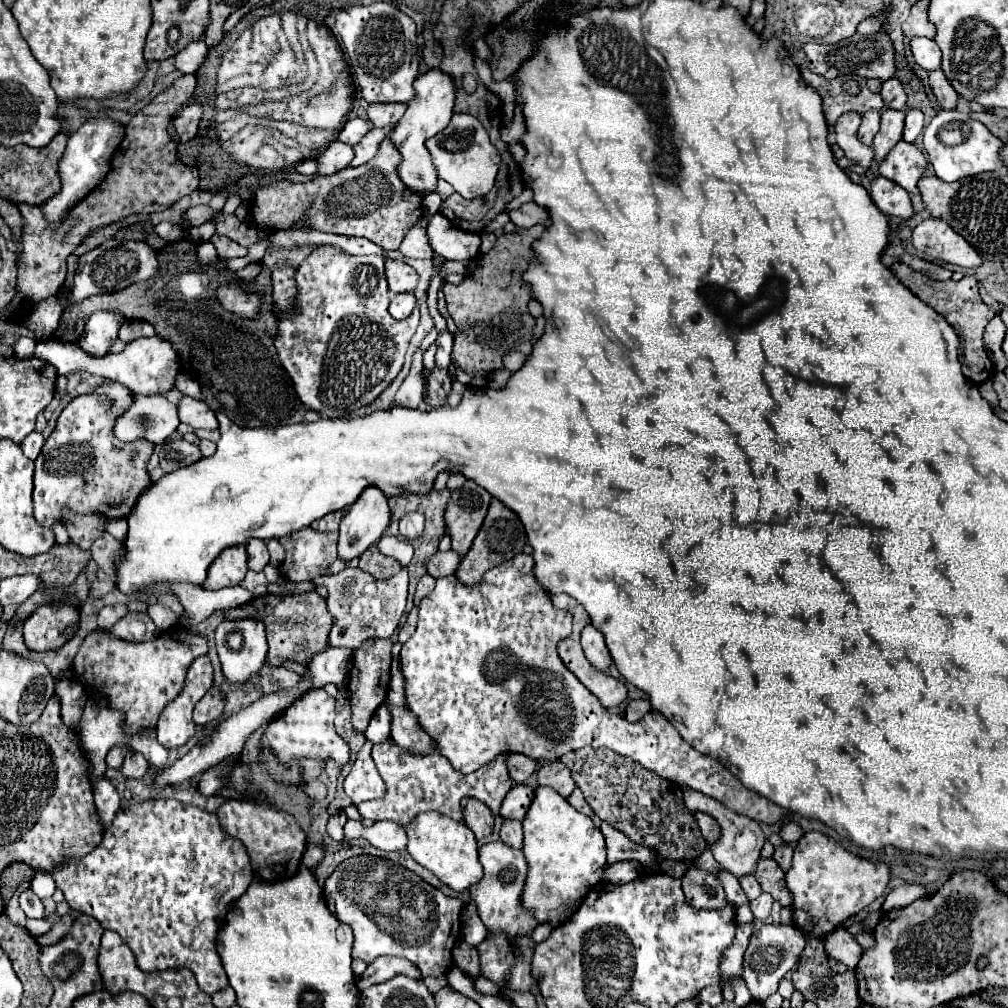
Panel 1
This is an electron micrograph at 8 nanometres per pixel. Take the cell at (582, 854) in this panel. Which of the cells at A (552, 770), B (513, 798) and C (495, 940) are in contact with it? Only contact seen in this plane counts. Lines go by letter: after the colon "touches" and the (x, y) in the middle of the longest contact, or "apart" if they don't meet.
A: touches (553, 789)
B: touches (531, 803)
C: touches (523, 888)

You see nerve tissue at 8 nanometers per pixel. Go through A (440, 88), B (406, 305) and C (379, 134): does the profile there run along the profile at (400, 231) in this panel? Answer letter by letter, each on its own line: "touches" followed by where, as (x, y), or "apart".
A: touches (397, 172)
B: apart
C: touches (373, 156)

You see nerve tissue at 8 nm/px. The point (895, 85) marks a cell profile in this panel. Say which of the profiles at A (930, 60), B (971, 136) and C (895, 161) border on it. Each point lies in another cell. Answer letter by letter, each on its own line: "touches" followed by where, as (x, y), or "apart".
A: apart
B: apart
C: apart

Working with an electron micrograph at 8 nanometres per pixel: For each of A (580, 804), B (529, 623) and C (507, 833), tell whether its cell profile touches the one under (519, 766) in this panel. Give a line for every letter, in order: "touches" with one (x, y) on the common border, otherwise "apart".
A: apart
B: touches (523, 755)
C: apart

